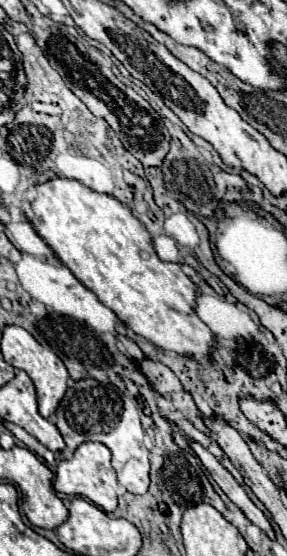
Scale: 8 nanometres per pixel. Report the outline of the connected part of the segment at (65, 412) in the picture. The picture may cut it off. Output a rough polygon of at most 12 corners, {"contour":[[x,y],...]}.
{"contour":[[94,378],[70,382],[54,412],[70,458],[112,452],[132,494],[150,484],[134,398]]}

